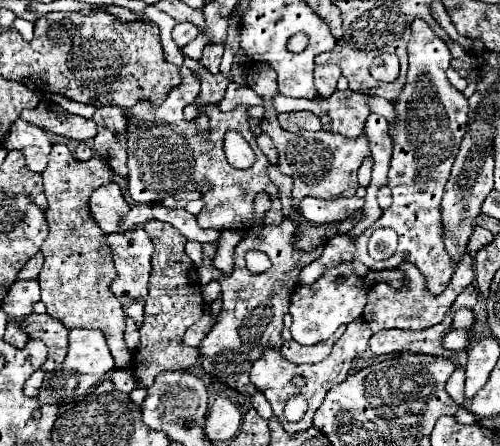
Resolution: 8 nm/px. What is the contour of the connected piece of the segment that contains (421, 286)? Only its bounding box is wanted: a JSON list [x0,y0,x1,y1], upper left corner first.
[363,253,475,333]

